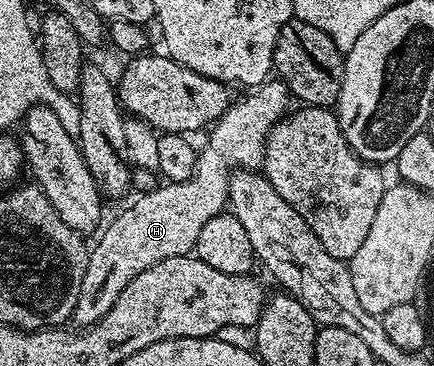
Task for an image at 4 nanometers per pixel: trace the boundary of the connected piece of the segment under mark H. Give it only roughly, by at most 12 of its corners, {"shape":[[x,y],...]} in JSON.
{"shape":[[277,77],[213,124],[191,179],[141,192],[89,248],[73,322],[190,255],[291,110]]}

